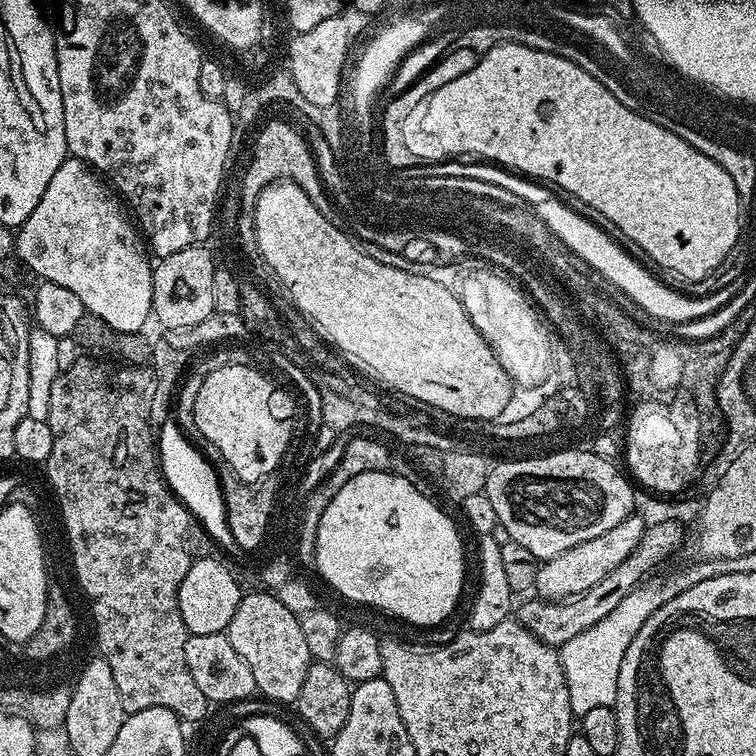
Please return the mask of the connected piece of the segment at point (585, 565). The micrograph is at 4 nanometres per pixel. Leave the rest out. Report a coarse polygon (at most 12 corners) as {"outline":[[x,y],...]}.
{"outline":[[646,520],[618,526],[543,561],[535,591],[581,596],[638,546]]}

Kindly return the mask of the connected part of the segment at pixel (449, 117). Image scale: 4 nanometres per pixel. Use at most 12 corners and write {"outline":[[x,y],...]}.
{"outline":[[501,43],[424,101],[479,158],[704,272],[722,166],[556,52]]}

